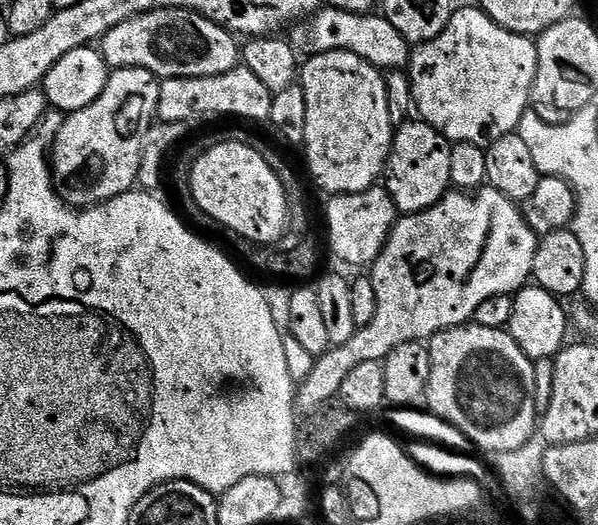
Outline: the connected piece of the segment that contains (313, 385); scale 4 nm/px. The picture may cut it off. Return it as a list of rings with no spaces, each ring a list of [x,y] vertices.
[[[489,187],[479,188],[477,191],[450,191],[446,196],[438,202],[437,205],[430,209],[425,209],[422,213],[411,213],[403,216],[398,224],[394,226],[393,232],[390,233],[390,239],[382,248],[382,253],[372,266],[372,280],[376,287],[376,319],[372,319],[372,323],[361,326],[358,332],[354,333],[352,339],[346,345],[333,346],[328,352],[321,354],[315,363],[315,369],[310,377],[303,381],[296,393],[296,401],[299,406],[302,405],[322,405],[325,401],[330,401],[339,396],[342,391],[344,379],[348,379],[348,371],[352,371],[352,367],[356,367],[365,361],[385,361],[387,355],[396,347],[400,347],[409,341],[425,342],[427,339],[434,337],[441,329],[455,329],[457,325],[465,325],[471,320],[476,311],[476,307],[480,307],[480,303],[484,303],[484,299],[492,299],[496,295],[515,294],[519,289],[523,288],[531,280],[534,271],[534,260],[536,259],[536,251],[538,250],[539,234],[534,234],[534,229],[528,222],[522,218],[522,213],[517,204],[507,199],[503,193]]]

